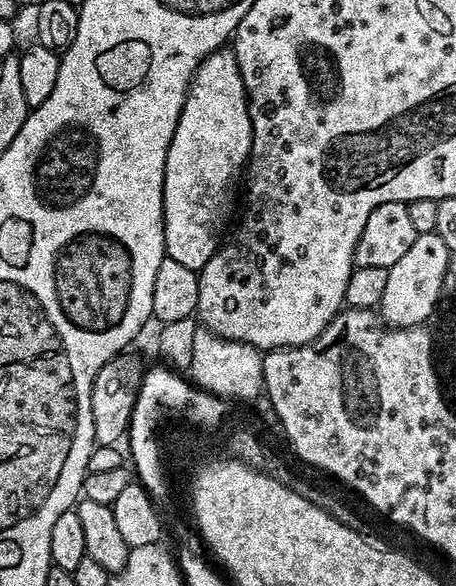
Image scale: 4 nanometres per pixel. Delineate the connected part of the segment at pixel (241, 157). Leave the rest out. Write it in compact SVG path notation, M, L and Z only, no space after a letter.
M223 46L195 70L176 122L176 134L168 146L162 191L167 256L195 270L212 258L231 223L230 211L236 208L234 191L239 191L251 146L252 122L244 78L233 51Z

